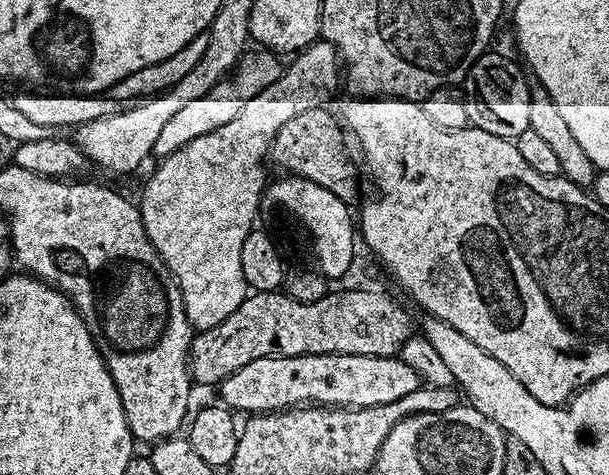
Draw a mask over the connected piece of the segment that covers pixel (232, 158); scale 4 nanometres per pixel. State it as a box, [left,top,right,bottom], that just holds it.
[140,39,340,330]

